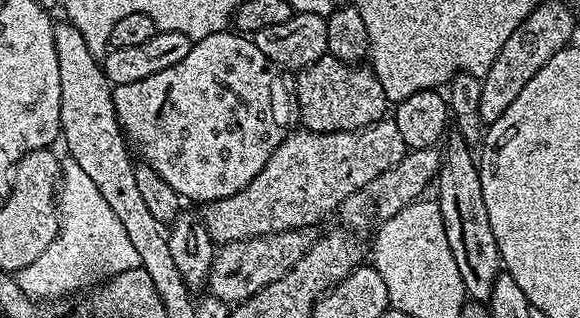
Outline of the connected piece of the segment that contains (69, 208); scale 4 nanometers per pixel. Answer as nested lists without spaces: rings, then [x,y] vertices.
[[[66,157],[61,163],[61,179],[58,183],[58,227],[55,241],[31,262],[23,271],[16,273],[17,284],[33,300],[46,302],[53,300],[56,296],[63,296],[72,288],[93,283],[101,274],[107,276],[115,273],[122,273],[123,270],[131,270],[140,267],[139,254],[132,245],[126,230],[120,223],[120,219],[111,211],[103,194],[95,187],[95,182],[82,169],[79,162]]]

